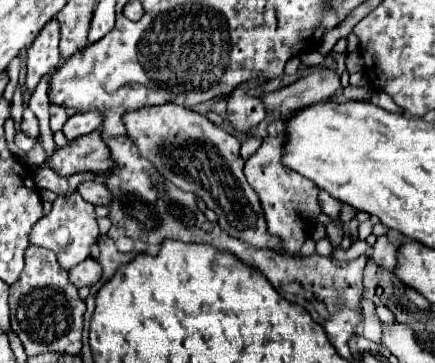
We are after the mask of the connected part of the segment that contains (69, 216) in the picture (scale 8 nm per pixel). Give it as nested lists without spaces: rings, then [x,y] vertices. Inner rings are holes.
[[[77,192],[71,196],[59,196],[53,202],[53,210],[45,218],[41,218],[29,232],[29,244],[41,244],[53,250],[57,254],[59,266],[65,270],[71,270],[71,266],[89,258],[89,246],[95,244],[97,238],[99,238],[99,228],[93,204],[85,202]]]

